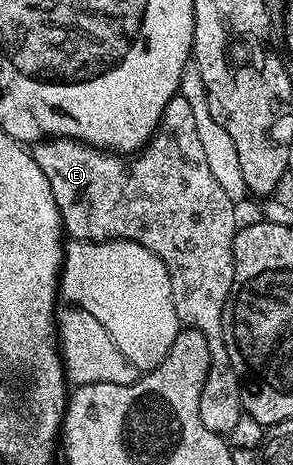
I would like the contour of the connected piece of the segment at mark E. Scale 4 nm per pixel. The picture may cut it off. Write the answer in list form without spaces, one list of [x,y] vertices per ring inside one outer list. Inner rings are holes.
[[[181,93],[168,100],[154,135],[133,156],[119,156],[77,142],[74,138],[47,138],[35,142],[32,153],[36,164],[40,164],[40,172],[44,172],[44,177],[48,180],[48,188],[52,188],[52,200],[56,200],[63,231],[71,239],[84,242],[135,242],[151,250],[166,266],[179,323],[183,327],[200,331],[207,340],[207,350],[210,353],[210,371],[200,392],[200,420],[204,420],[204,428],[229,436],[232,428],[236,428],[236,420],[244,416],[244,386],[238,373],[230,366],[222,323],[226,301],[234,283],[236,203],[228,198],[208,168],[199,133],[196,132],[195,114],[188,100]]]

